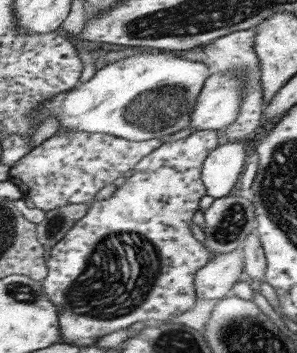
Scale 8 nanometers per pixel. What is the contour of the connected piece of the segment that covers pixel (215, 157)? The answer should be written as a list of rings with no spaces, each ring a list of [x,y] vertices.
[[[239,140],[221,141],[202,161],[200,179],[206,194],[213,199],[227,197],[245,161],[244,145]]]

